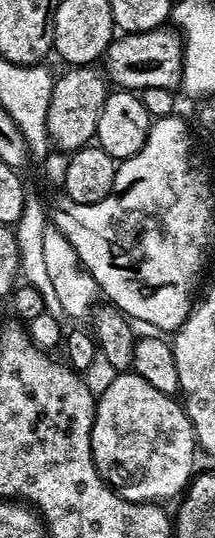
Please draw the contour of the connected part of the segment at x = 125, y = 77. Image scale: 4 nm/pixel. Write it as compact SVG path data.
M164 25L147 32L118 34L104 53L104 74L114 88L140 93L148 87L173 91L181 86L184 43L172 26Z

